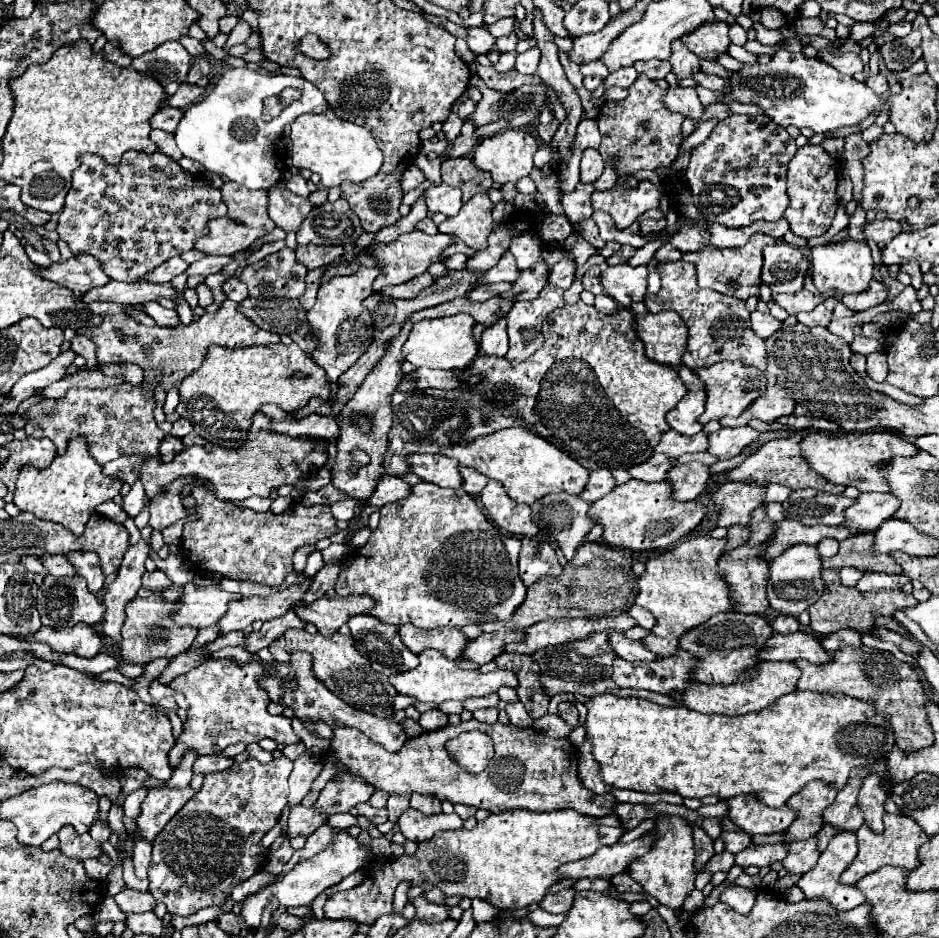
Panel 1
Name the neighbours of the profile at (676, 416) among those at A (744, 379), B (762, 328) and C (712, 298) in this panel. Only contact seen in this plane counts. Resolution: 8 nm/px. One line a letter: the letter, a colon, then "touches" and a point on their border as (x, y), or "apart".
A: touches (705, 399)
B: apart
C: touches (689, 367)

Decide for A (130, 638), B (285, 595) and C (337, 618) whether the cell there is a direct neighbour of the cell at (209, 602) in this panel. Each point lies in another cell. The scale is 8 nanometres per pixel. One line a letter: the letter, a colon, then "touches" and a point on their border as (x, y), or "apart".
A: touches (179, 623)
B: touches (227, 608)
C: apart

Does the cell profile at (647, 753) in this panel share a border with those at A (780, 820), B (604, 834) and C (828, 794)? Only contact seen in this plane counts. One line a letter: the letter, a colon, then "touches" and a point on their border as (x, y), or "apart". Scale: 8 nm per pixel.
A: touches (741, 795)
B: apart
C: touches (810, 782)

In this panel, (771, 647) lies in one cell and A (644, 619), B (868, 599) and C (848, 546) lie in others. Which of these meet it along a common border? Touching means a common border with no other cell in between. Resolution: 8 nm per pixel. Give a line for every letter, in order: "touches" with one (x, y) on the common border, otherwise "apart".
A: apart
B: touches (813, 633)
C: apart

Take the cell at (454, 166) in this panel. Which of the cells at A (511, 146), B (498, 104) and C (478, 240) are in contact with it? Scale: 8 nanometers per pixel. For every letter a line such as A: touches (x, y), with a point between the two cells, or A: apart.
A: touches (482, 170)
B: apart
C: touches (474, 195)

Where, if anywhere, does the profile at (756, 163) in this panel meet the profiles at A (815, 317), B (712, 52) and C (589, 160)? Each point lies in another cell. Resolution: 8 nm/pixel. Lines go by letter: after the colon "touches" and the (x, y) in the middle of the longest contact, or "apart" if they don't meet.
A: apart
B: apart
C: apart

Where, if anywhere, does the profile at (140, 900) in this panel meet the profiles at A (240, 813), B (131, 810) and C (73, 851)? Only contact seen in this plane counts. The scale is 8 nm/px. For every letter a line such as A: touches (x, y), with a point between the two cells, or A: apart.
A: touches (152, 896)
B: apart
C: apart

